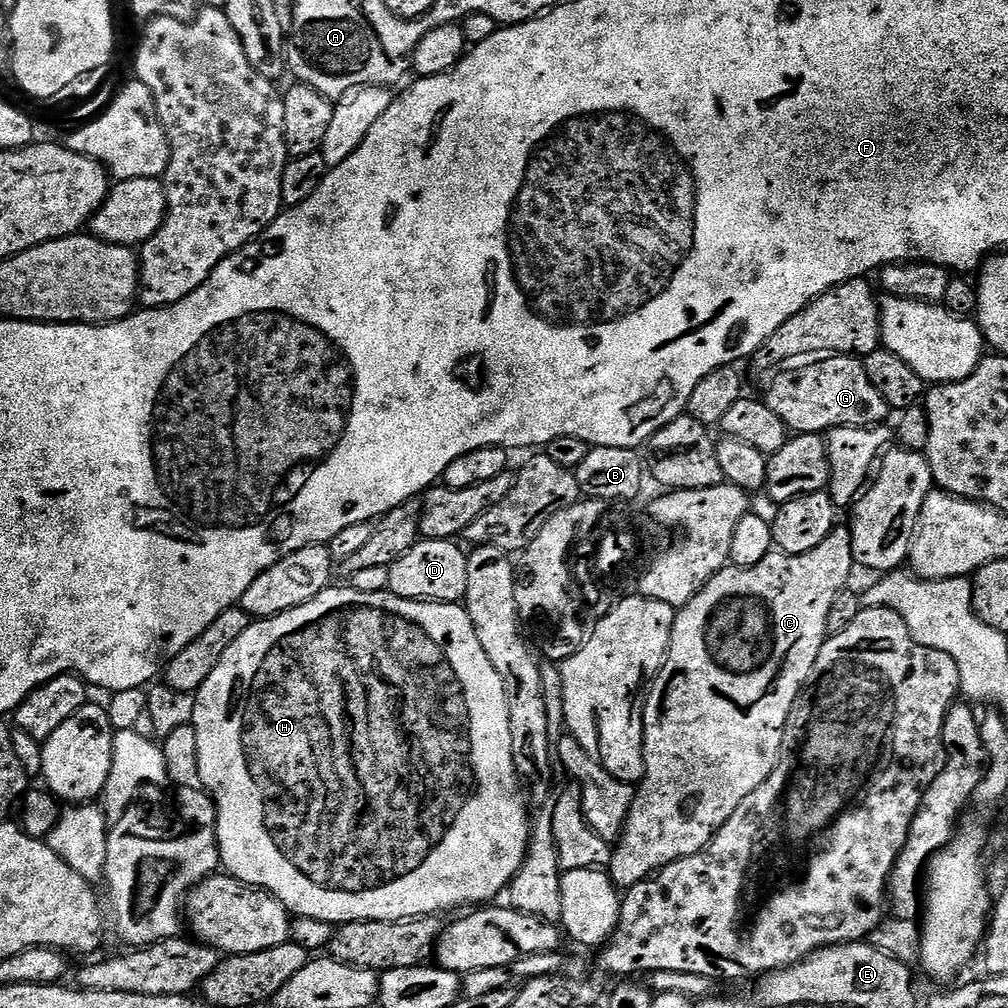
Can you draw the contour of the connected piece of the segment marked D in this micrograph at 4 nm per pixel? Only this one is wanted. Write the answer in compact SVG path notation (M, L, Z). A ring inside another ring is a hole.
M421 539L388 569L390 582L387 591L393 596L401 596L407 600L426 600L437 604L463 601L468 577L468 552L460 549L456 543L455 539Z

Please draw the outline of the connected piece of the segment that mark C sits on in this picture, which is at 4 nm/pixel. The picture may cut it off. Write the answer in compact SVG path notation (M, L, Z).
M838 526L813 552L798 554L797 556L786 556L779 550L774 550L758 566L749 568L737 568L729 566L720 572L716 572L704 584L704 589L690 598L688 604L683 605L677 611L676 621L672 627L672 641L668 647L668 655L664 658L664 665L659 672L655 673L652 689L648 692L648 701L642 704L642 719L644 722L644 761L646 770L644 778L638 785L635 793L632 809L628 812L628 819L625 821L620 833L620 839L615 841L612 850L612 863L610 875L613 884L617 889L627 890L636 884L643 884L645 880L656 875L661 868L681 860L687 856L693 856L703 852L712 842L717 829L770 778L770 774L776 769L780 762L780 751L784 741L784 727L788 725L788 719L792 708L796 705L796 699L804 691L809 680L812 679L814 662L822 650L825 640L828 639L828 615L830 606L839 598L841 592L849 587L848 579L852 576L854 561L852 559L852 534L847 527Z

